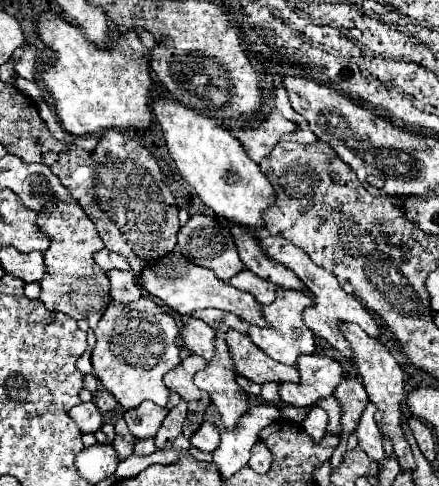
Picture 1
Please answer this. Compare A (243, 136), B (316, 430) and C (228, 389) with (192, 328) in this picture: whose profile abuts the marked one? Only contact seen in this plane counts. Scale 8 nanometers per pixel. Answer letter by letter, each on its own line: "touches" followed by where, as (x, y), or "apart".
A: apart
B: apart
C: touches (213, 348)

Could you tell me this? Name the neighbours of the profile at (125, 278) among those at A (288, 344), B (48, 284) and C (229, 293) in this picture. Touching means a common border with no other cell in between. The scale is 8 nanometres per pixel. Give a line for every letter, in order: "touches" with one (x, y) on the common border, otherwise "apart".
A: apart
B: touches (109, 286)
C: touches (137, 283)

